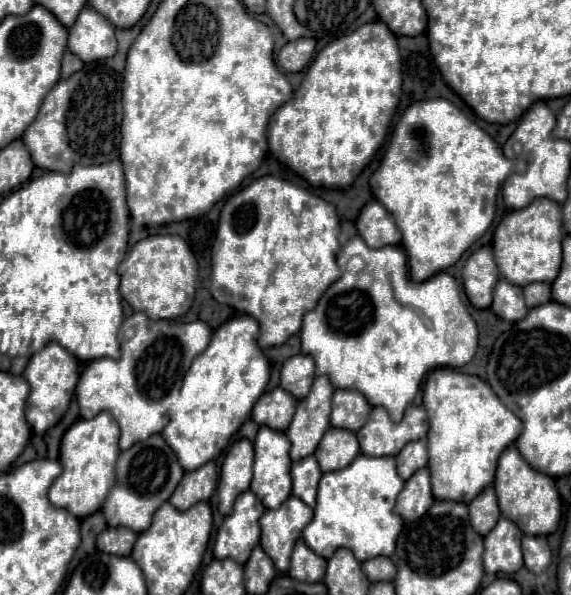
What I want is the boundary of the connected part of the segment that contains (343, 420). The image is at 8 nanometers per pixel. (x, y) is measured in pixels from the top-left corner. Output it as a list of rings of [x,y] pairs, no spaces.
[[[335,390],[331,426],[357,432],[367,422],[369,412],[369,402],[357,390]]]

